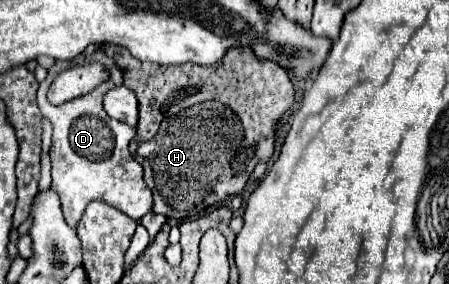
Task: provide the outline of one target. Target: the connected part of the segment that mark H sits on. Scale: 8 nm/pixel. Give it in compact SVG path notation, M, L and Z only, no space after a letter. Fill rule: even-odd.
M105 46L117 66L123 70L123 84L135 92L139 100L137 136L131 140L131 156L145 170L145 184L153 192L153 212L165 218L183 220L201 214L227 196L239 194L251 178L259 162L269 162L275 150L275 124L295 102L295 90L287 72L275 62L259 62L251 48L231 48L225 58L213 66L179 64L159 66L135 60L125 48ZM143 142L149 142L149 152L137 152Z

